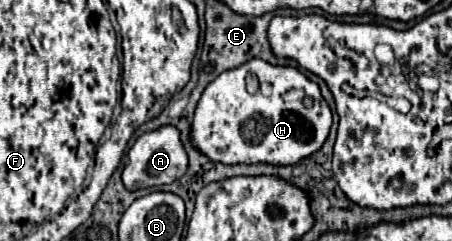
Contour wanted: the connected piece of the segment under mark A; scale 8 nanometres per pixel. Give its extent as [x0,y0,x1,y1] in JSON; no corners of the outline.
[122,124,188,190]

